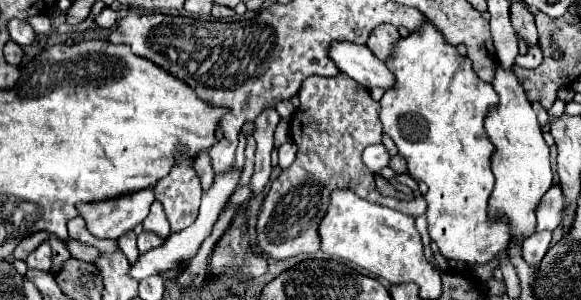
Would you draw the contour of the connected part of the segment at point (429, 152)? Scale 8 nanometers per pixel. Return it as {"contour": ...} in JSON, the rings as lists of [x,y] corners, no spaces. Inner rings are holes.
{"contour":[[[428,20],[420,32],[414,32],[396,44],[394,54],[386,64],[396,74],[396,86],[386,90],[380,100],[380,120],[384,124],[384,132],[396,142],[398,152],[406,158],[410,174],[428,184],[424,200],[428,204],[426,220],[430,240],[448,260],[472,266],[492,262],[510,242],[510,222],[502,216],[488,216],[488,198],[494,186],[494,176],[490,170],[490,154],[494,154],[494,144],[486,138],[482,120],[488,108],[498,104],[498,94],[488,82],[482,82],[474,74],[470,58],[460,56],[456,46],[448,46],[442,34]]]}

